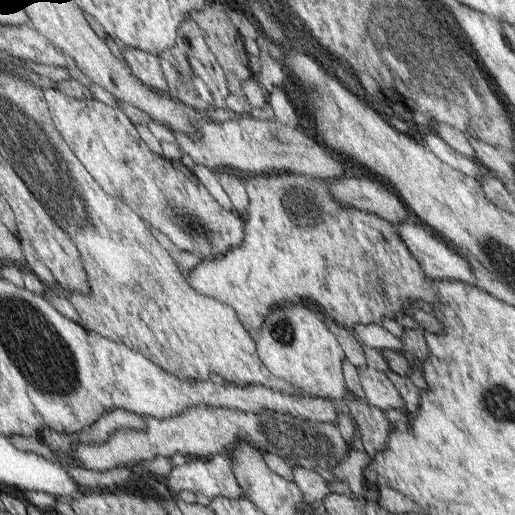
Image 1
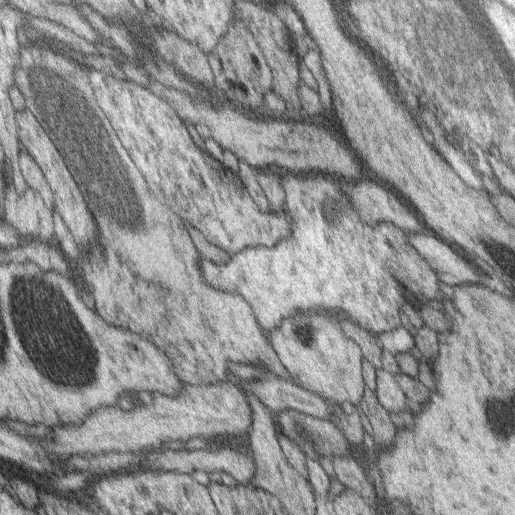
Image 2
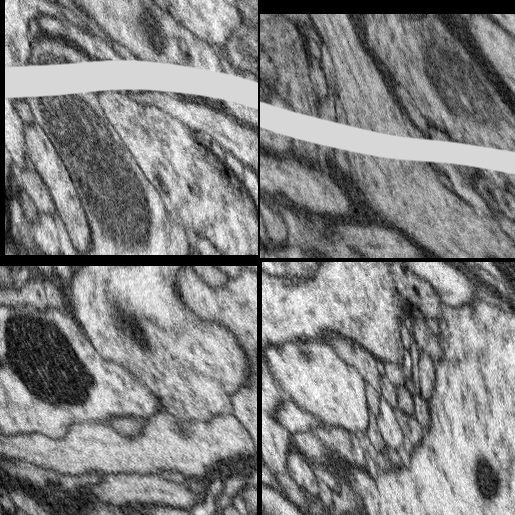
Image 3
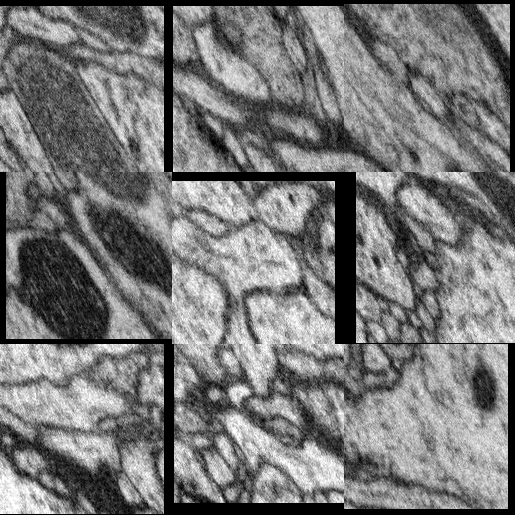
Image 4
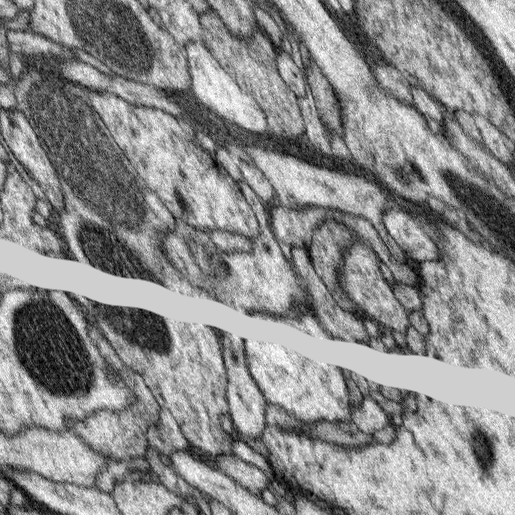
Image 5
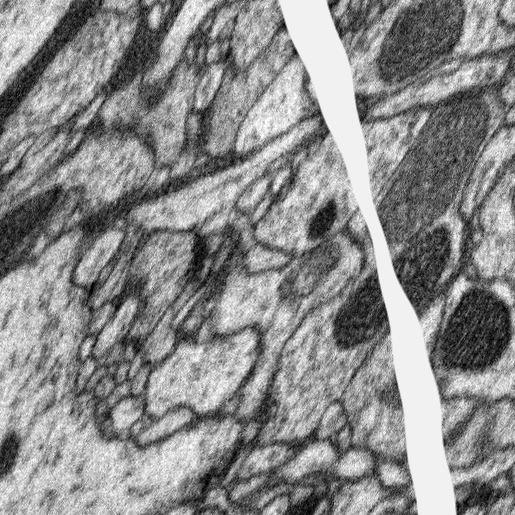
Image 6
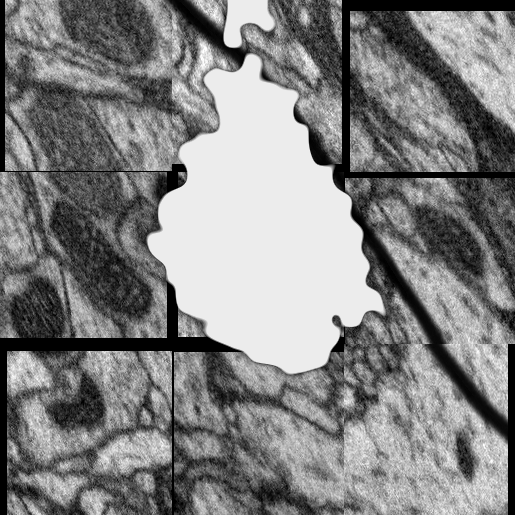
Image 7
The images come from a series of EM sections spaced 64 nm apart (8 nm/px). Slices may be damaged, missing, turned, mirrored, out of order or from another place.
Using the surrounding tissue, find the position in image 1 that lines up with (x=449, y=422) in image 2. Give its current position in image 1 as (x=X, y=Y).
(x=441, y=418)

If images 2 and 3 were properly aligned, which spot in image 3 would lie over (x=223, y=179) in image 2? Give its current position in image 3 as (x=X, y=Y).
(x=224, y=177)

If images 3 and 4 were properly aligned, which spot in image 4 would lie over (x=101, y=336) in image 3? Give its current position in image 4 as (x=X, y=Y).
(x=111, y=258)

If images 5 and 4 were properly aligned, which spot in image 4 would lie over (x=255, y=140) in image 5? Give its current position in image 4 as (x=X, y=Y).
(x=259, y=121)

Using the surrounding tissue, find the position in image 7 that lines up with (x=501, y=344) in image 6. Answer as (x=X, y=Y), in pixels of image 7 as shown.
(x=9, y=324)

